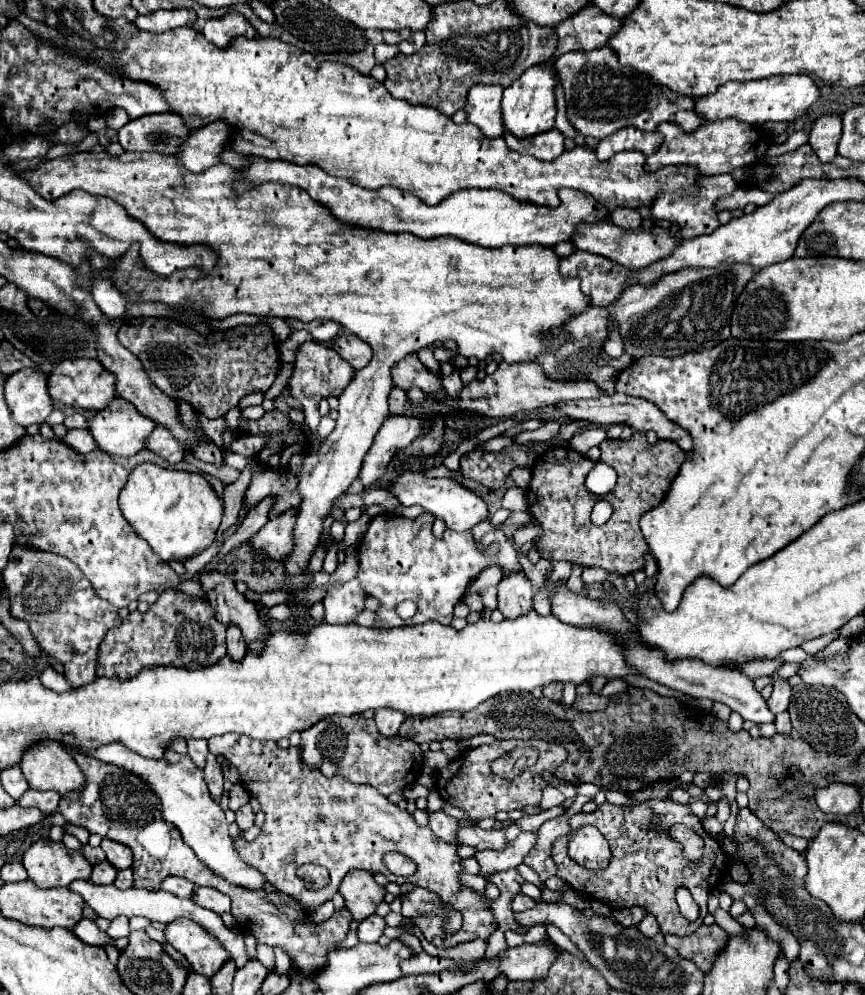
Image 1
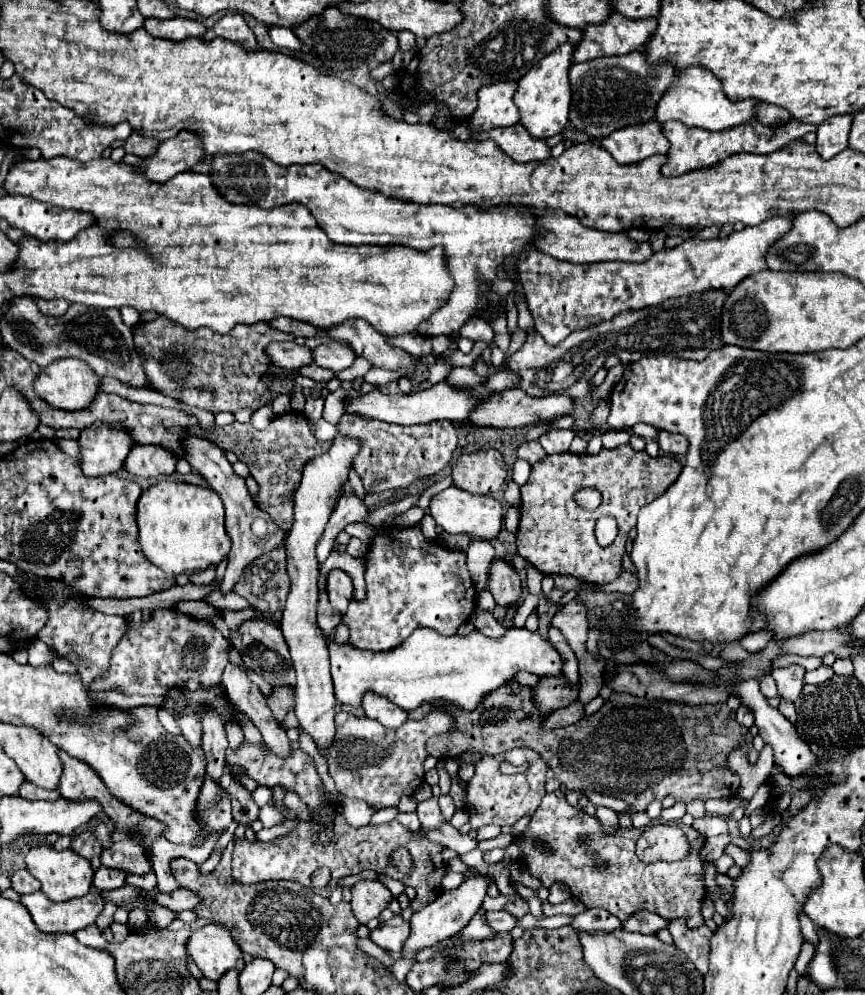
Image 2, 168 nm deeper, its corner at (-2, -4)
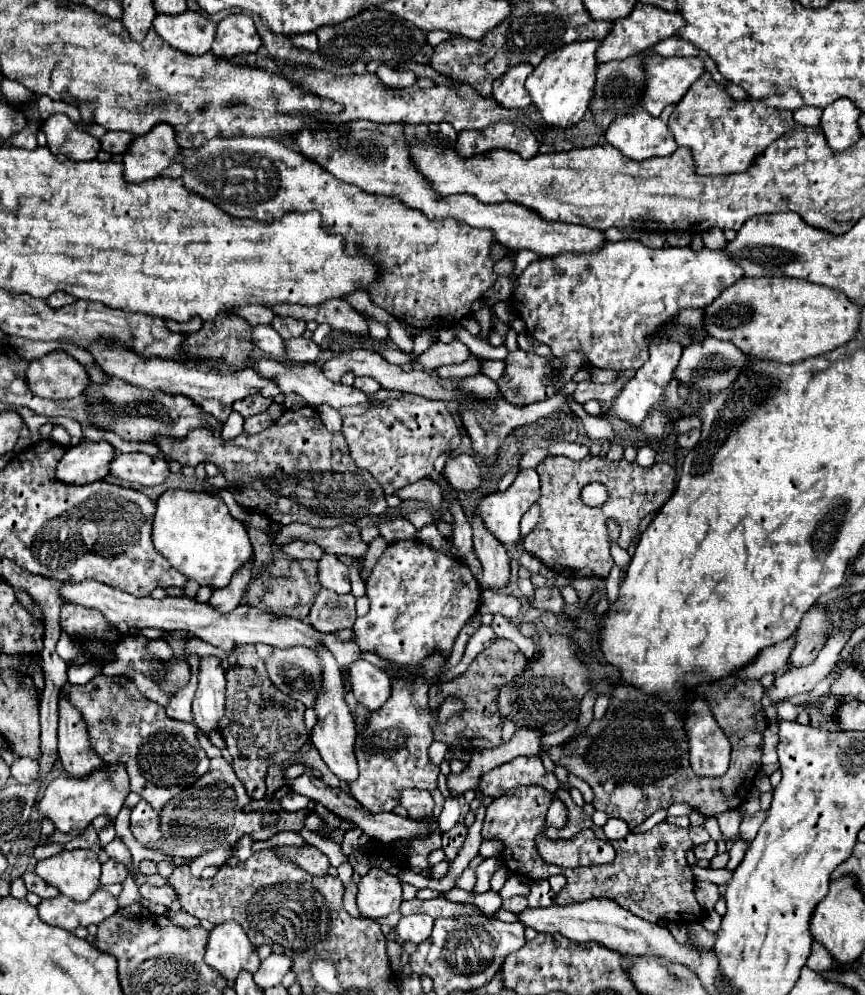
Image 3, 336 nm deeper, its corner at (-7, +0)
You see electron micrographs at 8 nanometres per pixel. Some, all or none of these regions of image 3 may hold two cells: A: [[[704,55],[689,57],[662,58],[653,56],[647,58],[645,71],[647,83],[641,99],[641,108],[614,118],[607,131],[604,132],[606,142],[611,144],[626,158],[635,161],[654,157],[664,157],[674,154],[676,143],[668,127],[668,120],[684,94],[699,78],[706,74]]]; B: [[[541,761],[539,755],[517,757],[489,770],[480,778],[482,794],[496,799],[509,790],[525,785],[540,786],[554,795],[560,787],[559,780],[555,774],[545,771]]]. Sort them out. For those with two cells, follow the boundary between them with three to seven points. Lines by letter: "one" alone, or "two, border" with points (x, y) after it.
A: two, border (673, 105), (667, 105), (658, 116), (652, 116), (644, 108), (641, 108)
B: one

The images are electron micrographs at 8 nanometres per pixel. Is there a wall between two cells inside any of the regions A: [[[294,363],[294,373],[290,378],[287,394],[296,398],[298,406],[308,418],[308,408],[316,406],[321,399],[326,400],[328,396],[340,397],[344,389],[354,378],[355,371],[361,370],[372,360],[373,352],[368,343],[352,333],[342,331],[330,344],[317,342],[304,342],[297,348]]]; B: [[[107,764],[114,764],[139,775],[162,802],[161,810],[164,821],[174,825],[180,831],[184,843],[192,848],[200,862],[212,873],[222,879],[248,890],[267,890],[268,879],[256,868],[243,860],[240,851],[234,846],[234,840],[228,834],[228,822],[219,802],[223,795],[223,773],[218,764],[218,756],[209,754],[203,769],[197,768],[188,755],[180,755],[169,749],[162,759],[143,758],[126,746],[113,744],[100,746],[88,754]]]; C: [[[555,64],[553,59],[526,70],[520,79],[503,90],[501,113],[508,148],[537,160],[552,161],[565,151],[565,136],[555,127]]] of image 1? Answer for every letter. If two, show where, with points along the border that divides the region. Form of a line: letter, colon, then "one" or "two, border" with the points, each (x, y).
A: two, border (330, 343), (343, 357), (354, 371)
B: two, border (203, 769), (204, 784), (209, 796), (218, 803)
C: two, border (554, 127), (537, 133), (534, 136), (523, 138), (515, 137), (508, 132), (505, 133)

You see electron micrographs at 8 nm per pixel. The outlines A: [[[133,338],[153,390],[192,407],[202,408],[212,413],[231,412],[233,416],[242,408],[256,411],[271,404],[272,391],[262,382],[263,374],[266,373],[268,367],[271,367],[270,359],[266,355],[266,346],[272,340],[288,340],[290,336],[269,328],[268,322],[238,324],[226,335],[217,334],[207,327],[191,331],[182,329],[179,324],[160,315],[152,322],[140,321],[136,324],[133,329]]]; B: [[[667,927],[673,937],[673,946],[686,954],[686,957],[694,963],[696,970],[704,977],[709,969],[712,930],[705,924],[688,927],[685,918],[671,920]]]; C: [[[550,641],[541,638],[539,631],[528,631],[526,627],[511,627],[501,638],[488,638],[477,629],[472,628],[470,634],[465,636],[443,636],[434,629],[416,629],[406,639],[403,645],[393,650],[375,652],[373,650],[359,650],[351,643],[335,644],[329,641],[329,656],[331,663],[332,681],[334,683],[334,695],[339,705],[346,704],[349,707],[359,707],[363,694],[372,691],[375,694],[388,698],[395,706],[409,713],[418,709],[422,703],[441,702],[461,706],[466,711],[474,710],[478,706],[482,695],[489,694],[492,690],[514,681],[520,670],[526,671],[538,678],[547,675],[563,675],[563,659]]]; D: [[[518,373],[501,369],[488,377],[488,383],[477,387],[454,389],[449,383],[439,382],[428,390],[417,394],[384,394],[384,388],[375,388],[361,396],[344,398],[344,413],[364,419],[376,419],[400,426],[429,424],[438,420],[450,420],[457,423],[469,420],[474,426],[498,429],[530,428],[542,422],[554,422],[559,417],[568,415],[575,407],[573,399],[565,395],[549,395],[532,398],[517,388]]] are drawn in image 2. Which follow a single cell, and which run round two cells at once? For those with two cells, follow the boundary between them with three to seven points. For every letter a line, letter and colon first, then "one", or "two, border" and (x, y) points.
A: one
B: one
C: one
D: two, border (516, 388), (508, 387), (492, 393), (468, 414), (468, 419)

